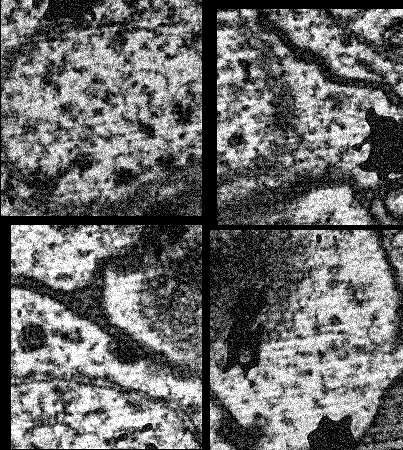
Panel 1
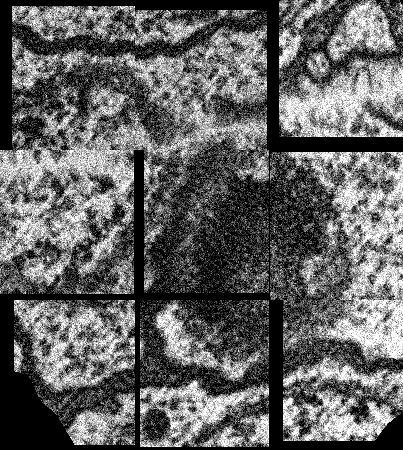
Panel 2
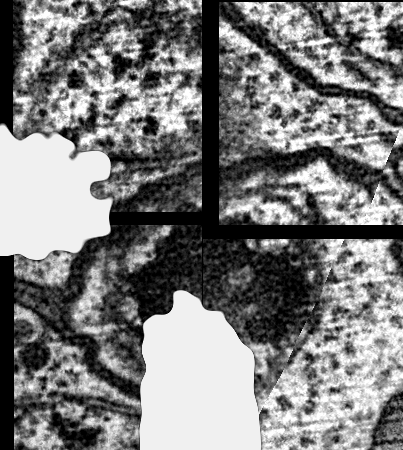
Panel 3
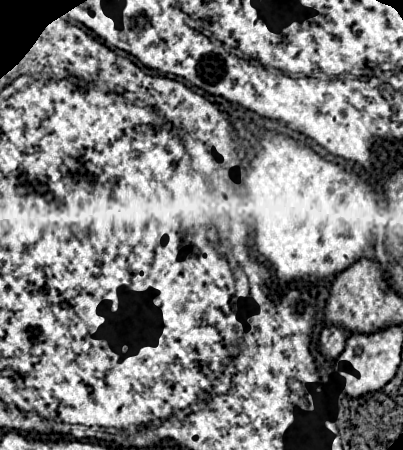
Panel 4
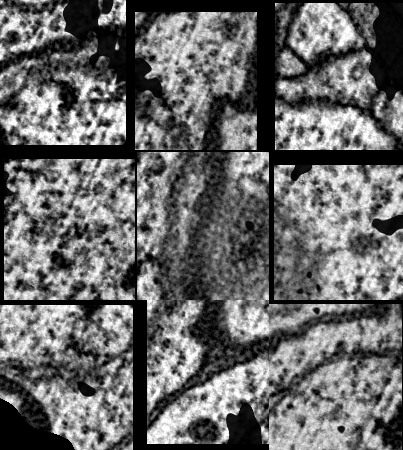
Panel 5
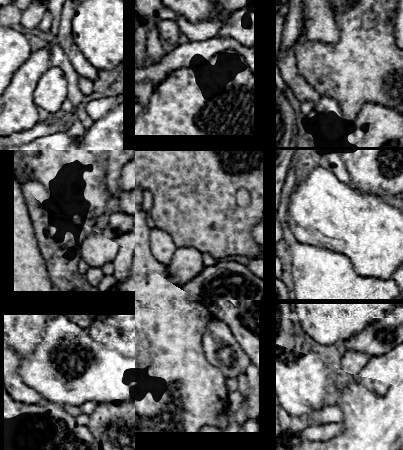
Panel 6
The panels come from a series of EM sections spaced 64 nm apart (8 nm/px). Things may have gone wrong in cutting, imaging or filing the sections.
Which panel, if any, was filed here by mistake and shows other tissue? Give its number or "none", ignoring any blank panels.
6

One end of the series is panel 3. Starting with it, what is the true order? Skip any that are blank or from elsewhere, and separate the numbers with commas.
3, 2, 1, 5, 4

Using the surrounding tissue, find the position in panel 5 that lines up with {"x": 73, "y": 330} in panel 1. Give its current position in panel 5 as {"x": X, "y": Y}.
{"x": 226, "y": 393}

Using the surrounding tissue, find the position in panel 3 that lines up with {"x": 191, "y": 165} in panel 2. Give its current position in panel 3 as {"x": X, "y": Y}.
{"x": 226, "y": 181}

